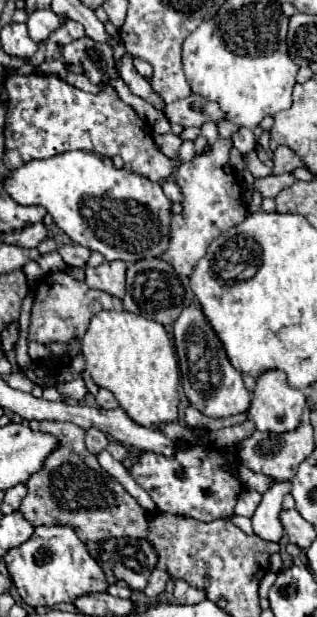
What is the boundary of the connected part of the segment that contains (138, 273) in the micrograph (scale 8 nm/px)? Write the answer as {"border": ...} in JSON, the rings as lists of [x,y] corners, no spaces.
{"border":[[[142,259],[142,261],[136,261],[134,265],[128,267],[126,297],[122,299],[126,311],[132,311],[136,315],[144,315],[152,321],[168,325],[168,323],[174,323],[178,319],[178,315],[192,303],[192,299],[194,299],[194,293],[190,289],[188,277],[176,275],[174,267],[168,265],[166,261]]]}

